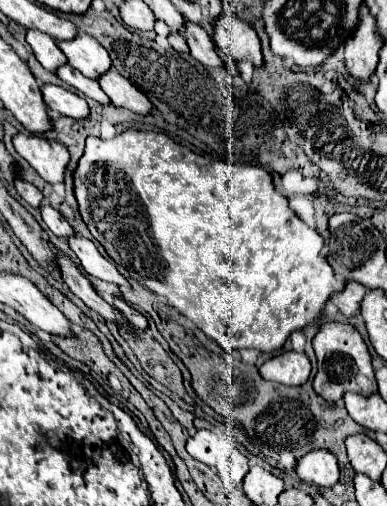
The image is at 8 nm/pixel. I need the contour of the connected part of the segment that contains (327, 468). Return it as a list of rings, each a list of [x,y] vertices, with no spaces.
[[[312,450],[298,460],[296,474],[300,480],[308,480],[314,486],[332,488],[338,482],[338,462],[328,450]]]

